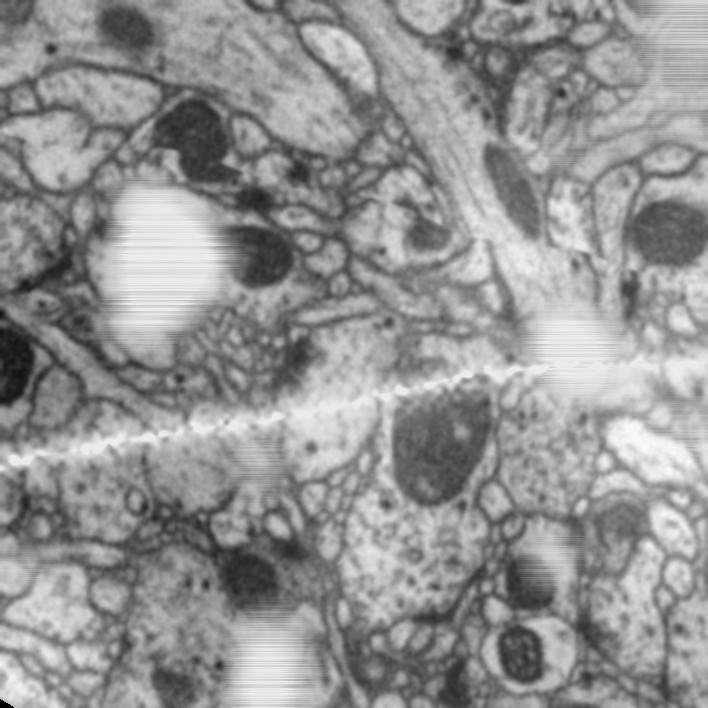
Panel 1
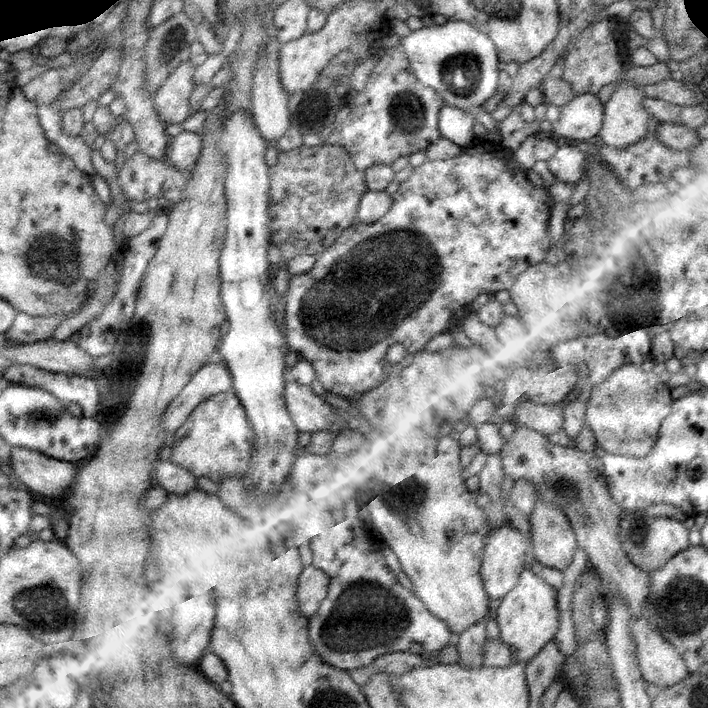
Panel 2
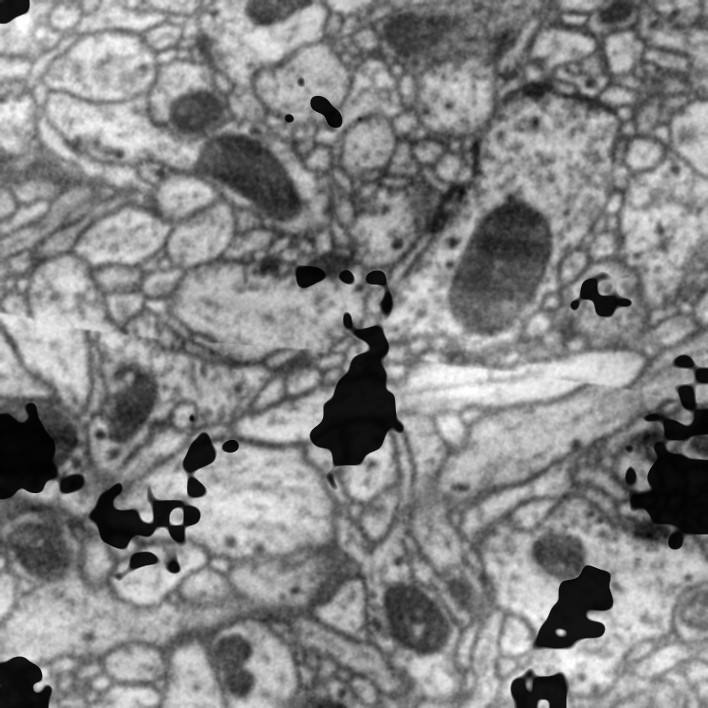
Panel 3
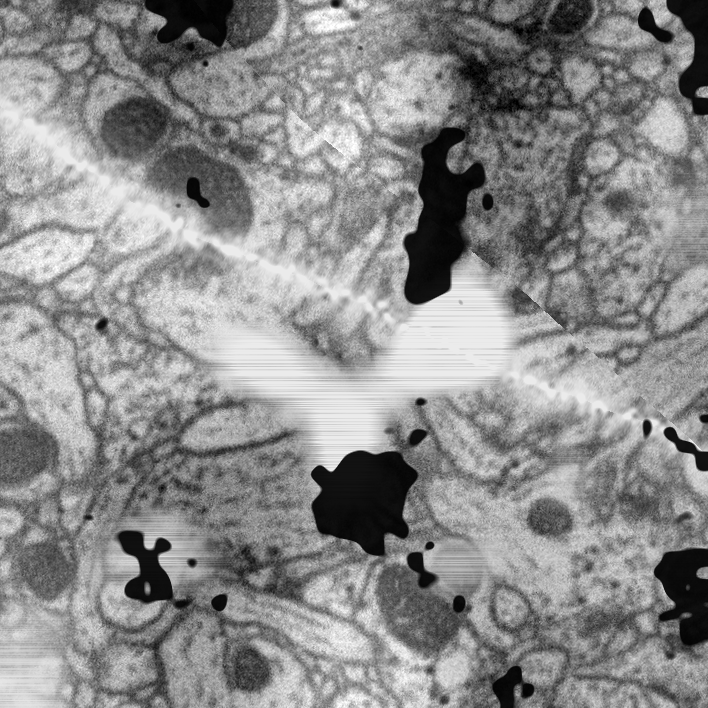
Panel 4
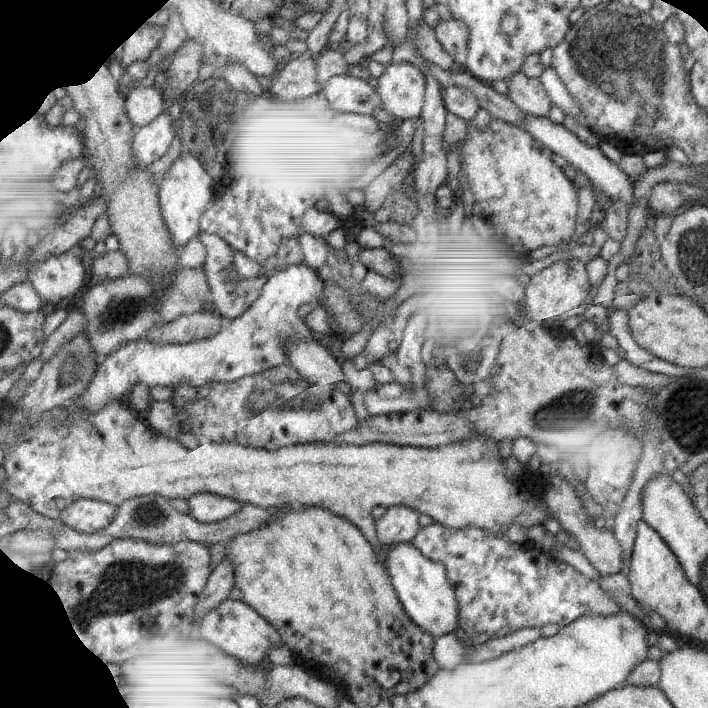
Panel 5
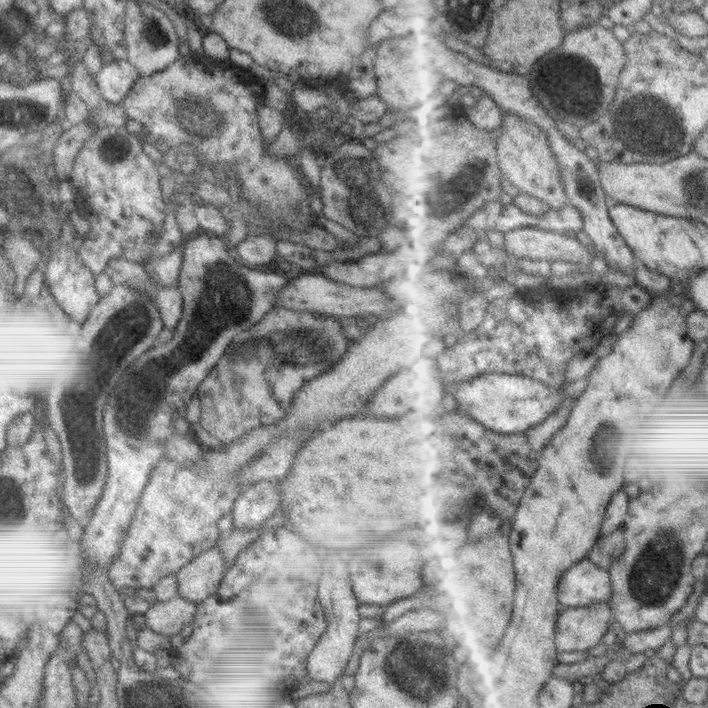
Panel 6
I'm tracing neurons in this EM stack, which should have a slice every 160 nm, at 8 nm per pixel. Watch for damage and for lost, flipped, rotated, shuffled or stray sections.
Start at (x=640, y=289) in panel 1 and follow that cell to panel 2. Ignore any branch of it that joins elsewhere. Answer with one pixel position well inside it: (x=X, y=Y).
(x=24, y=329)

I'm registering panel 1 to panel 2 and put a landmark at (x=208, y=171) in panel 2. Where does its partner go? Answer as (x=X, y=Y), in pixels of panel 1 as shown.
(x=639, y=406)

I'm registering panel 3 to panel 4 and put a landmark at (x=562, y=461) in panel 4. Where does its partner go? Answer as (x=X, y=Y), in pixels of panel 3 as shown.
(x=573, y=489)

